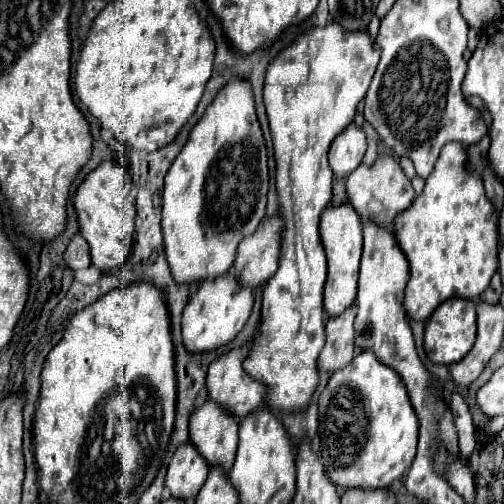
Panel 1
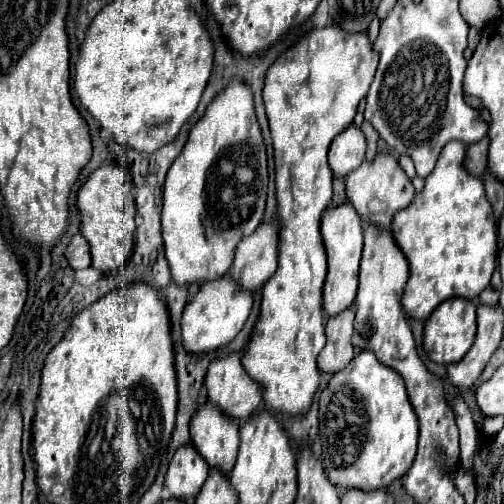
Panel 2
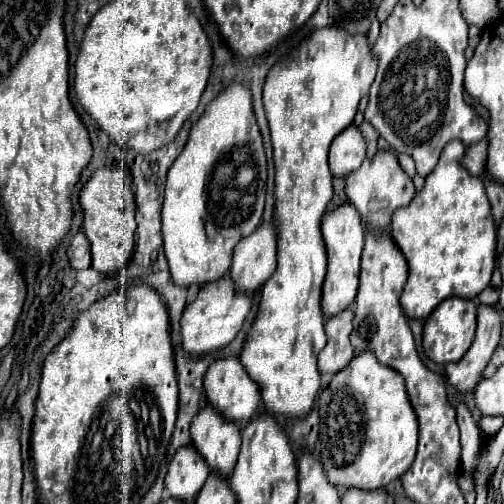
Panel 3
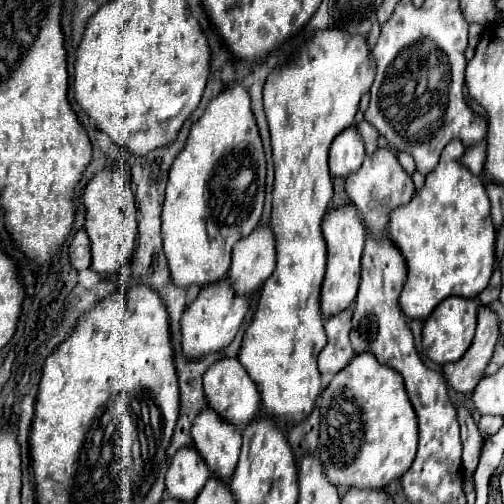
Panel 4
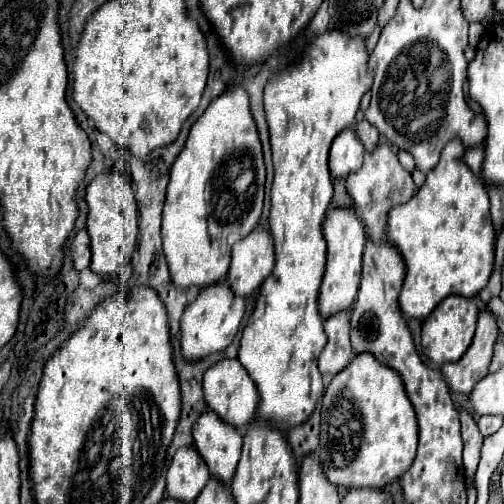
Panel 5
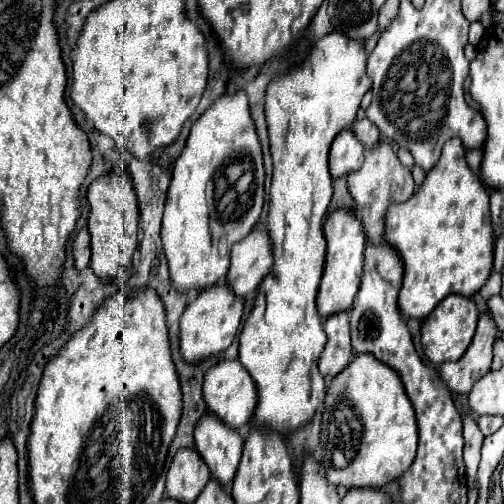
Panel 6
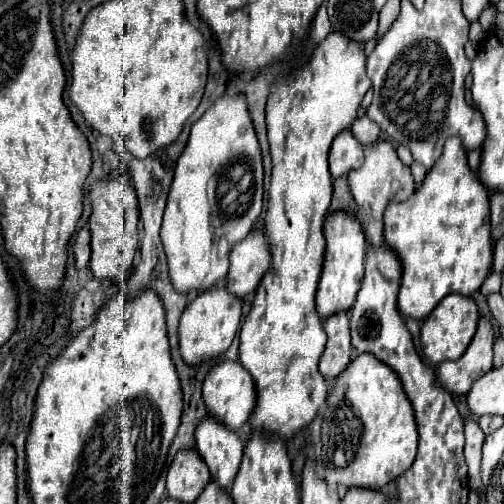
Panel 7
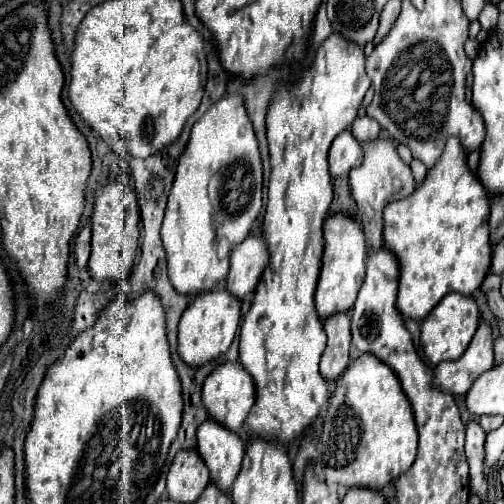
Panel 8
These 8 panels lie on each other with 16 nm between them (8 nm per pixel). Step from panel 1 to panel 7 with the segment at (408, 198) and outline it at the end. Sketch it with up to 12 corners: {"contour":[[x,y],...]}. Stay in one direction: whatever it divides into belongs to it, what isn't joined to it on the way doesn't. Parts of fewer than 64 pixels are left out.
{"contour":[[390,142],[364,150],[348,174],[372,246],[384,242],[384,210],[416,190]]}

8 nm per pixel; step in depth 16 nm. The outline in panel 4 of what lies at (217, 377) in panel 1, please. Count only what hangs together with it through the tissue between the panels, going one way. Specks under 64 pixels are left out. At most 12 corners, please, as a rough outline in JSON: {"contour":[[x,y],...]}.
{"contour":[[216,360],[204,374],[208,406],[244,426],[260,392],[240,360]]}

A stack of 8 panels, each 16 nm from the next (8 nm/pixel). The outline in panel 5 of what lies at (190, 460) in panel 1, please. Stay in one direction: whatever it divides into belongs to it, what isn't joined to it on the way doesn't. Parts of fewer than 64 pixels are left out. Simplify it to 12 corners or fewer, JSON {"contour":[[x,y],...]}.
{"contour":[[180,448],[166,474],[174,500],[194,502],[210,470],[196,448]]}

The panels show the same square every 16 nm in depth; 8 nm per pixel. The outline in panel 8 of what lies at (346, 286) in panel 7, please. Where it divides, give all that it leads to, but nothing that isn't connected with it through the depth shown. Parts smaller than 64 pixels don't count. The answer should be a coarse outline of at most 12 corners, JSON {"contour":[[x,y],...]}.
{"contour":[[348,214],[324,222],[320,318],[348,312],[364,280],[366,240]]}

